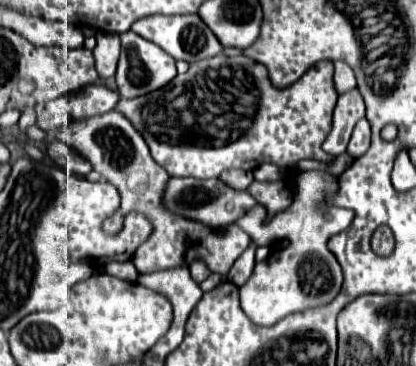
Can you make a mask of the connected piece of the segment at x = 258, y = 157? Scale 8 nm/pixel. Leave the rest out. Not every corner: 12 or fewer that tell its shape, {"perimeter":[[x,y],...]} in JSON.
{"perimeter":[[198,60],[122,112],[170,176],[332,160],[328,60]]}

